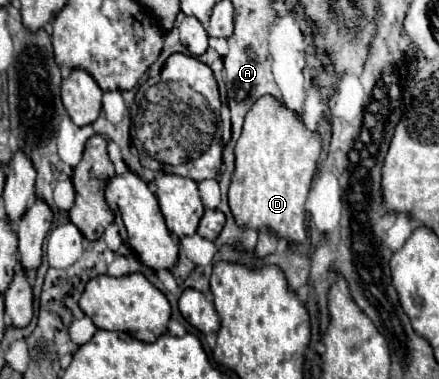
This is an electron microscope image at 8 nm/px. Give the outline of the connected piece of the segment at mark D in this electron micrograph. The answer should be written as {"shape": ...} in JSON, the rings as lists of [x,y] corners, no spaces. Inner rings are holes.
{"shape":[[[265,94],[261,96],[245,116],[241,138],[235,146],[235,172],[229,186],[229,206],[239,226],[249,228],[269,228],[277,232],[279,238],[303,242],[305,232],[305,200],[311,188],[311,180],[317,172],[317,160],[321,156],[321,136],[309,130],[293,110],[289,110],[281,100]]]}

